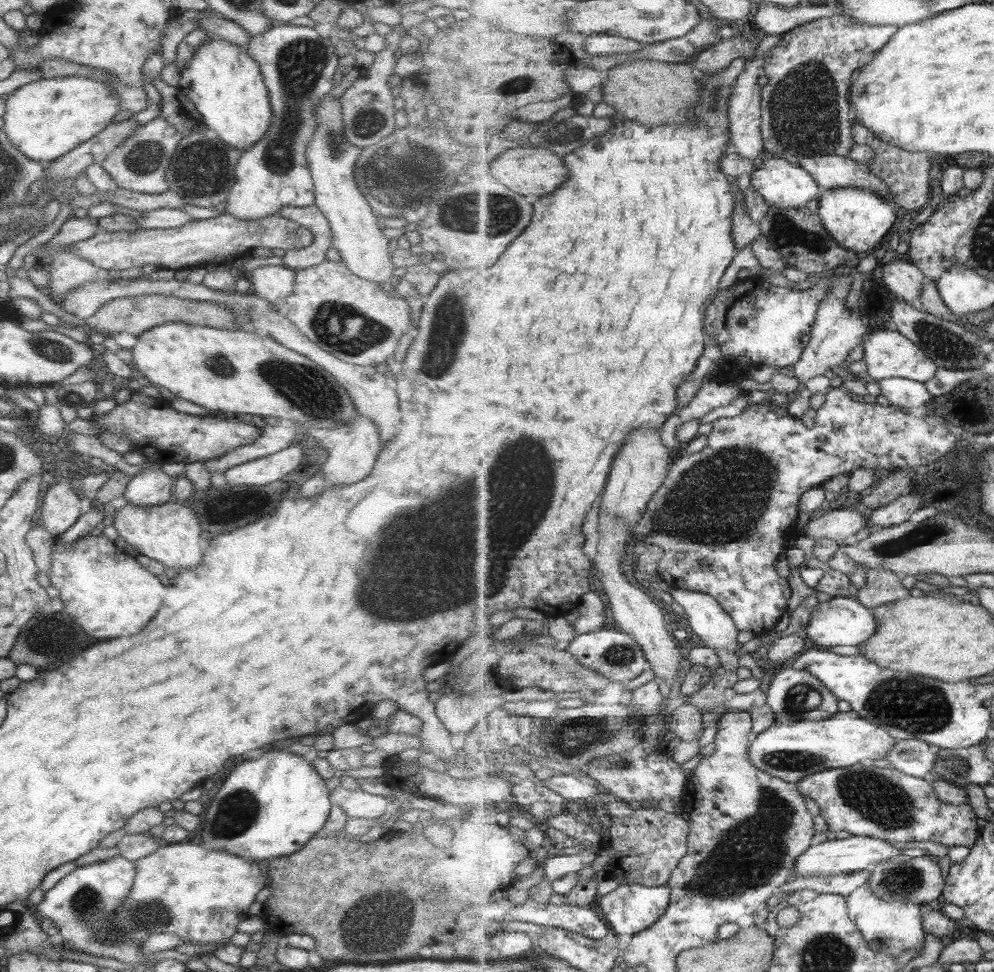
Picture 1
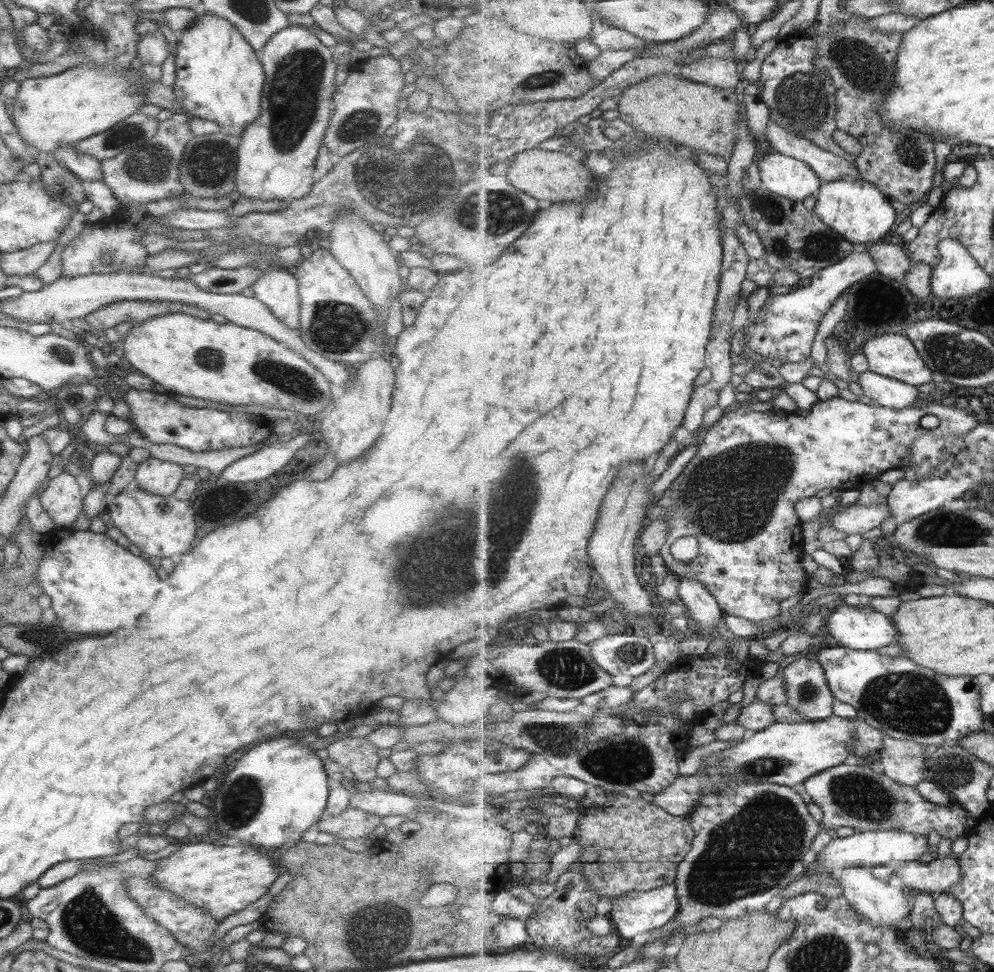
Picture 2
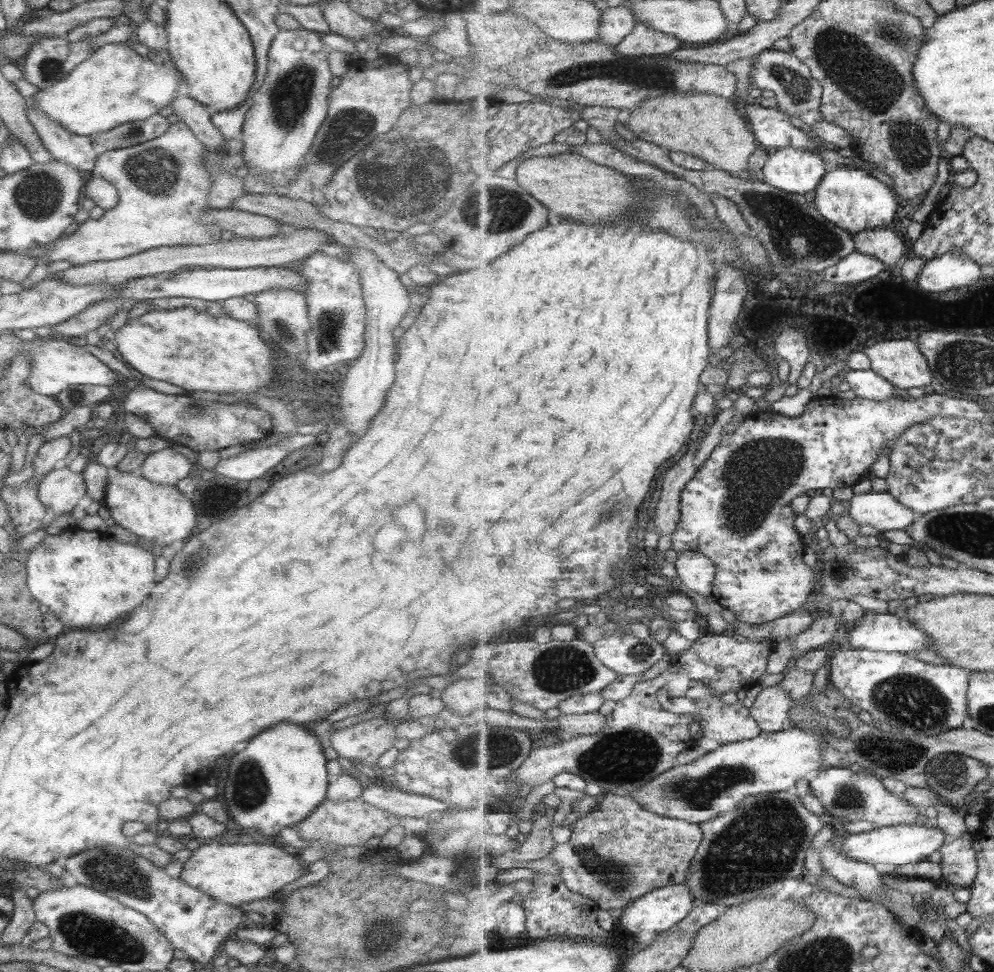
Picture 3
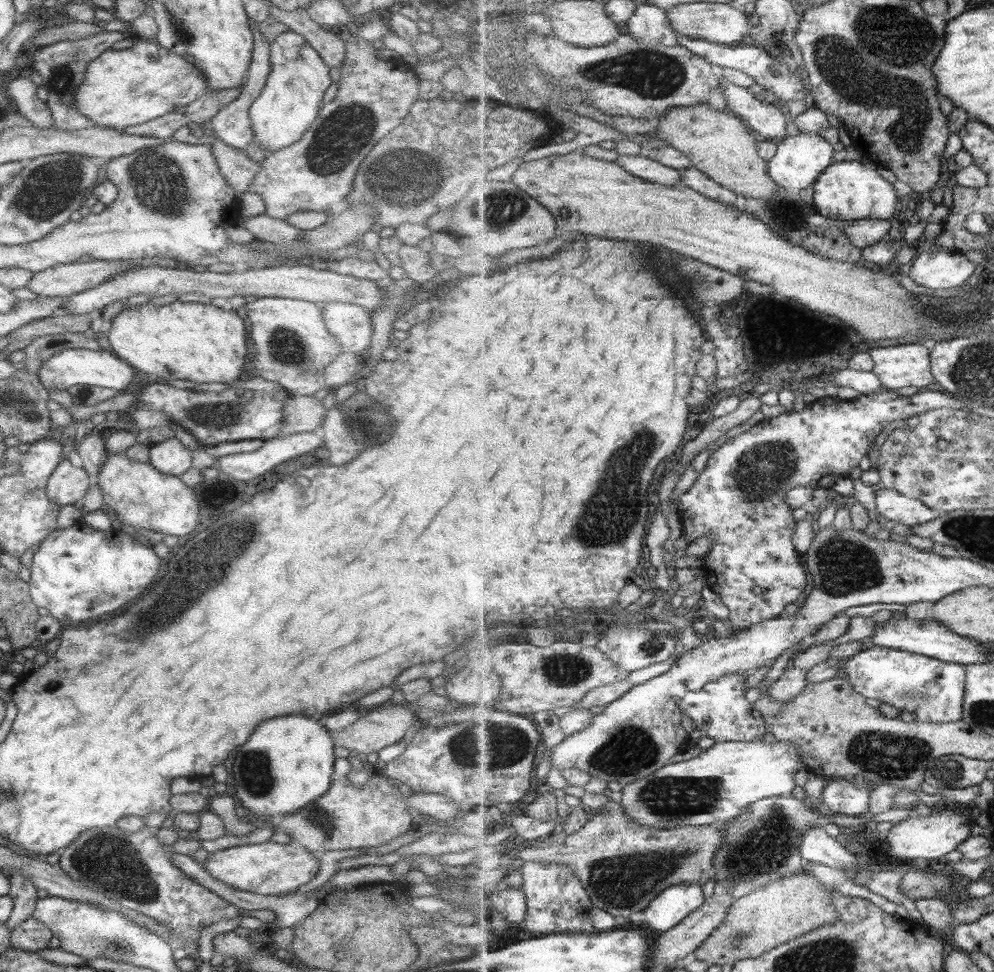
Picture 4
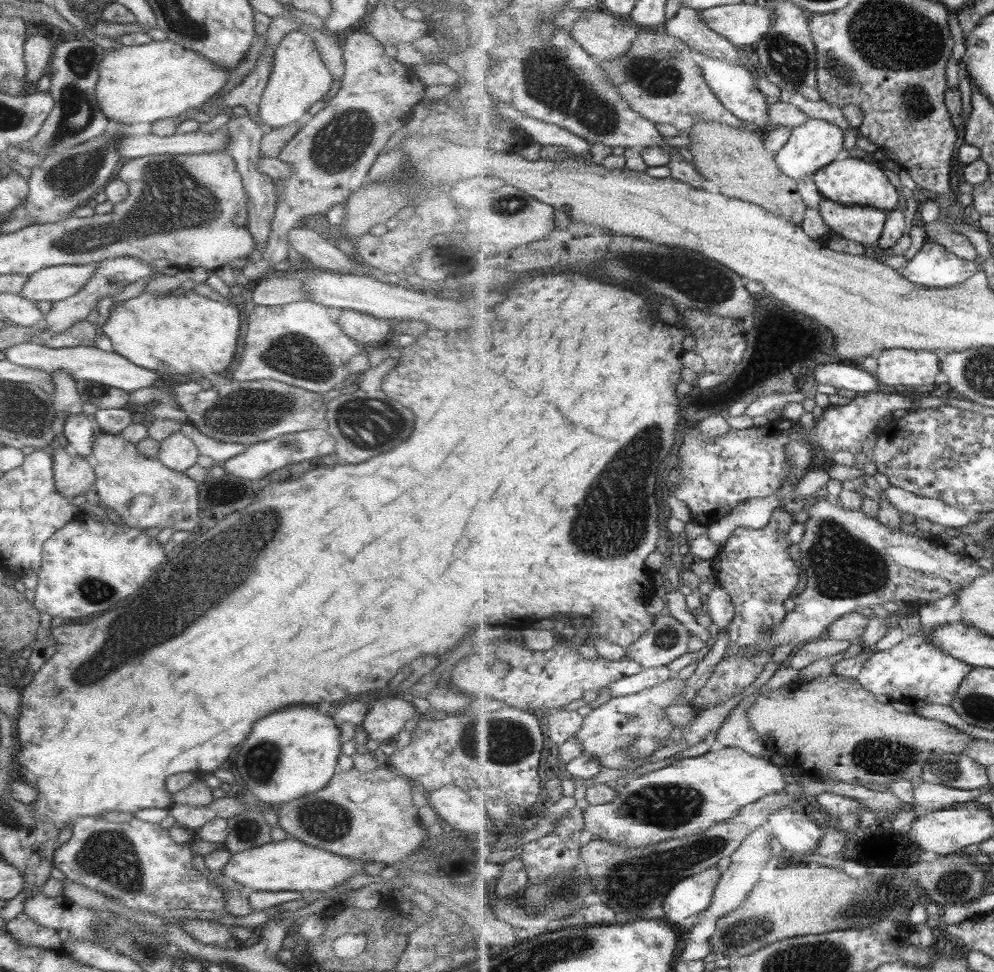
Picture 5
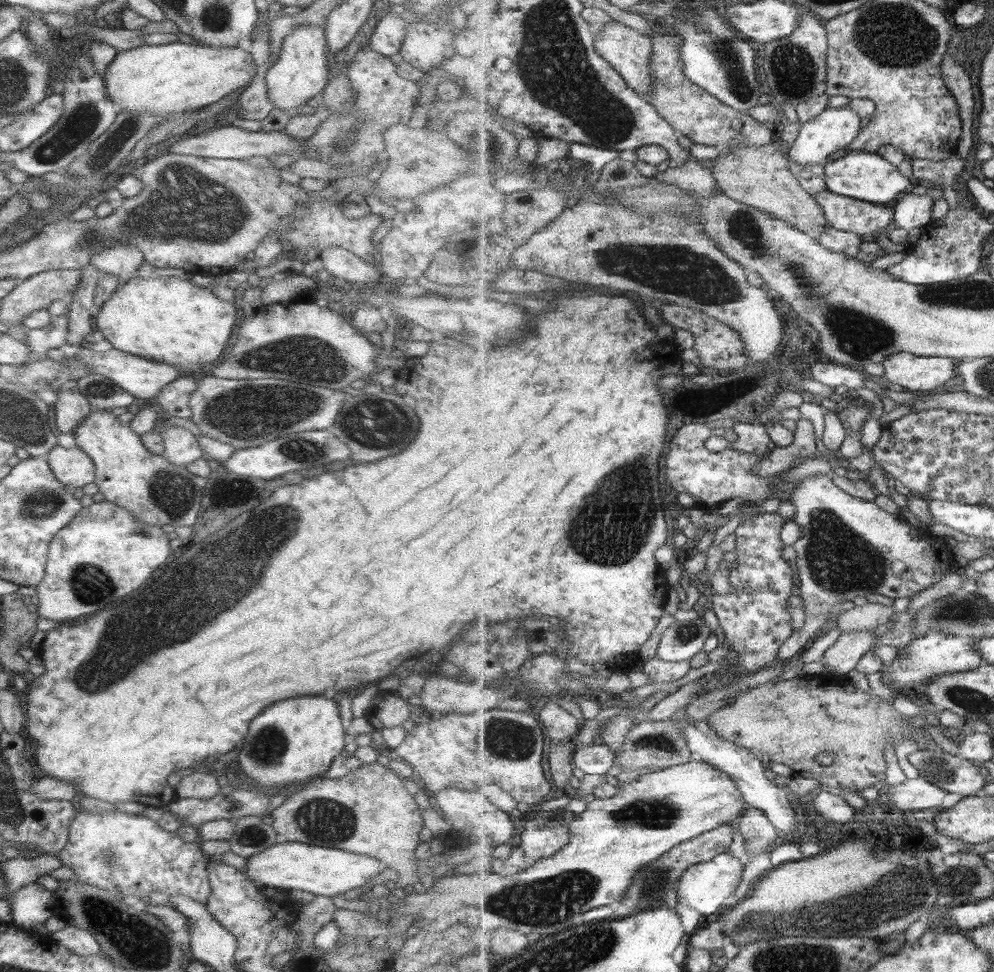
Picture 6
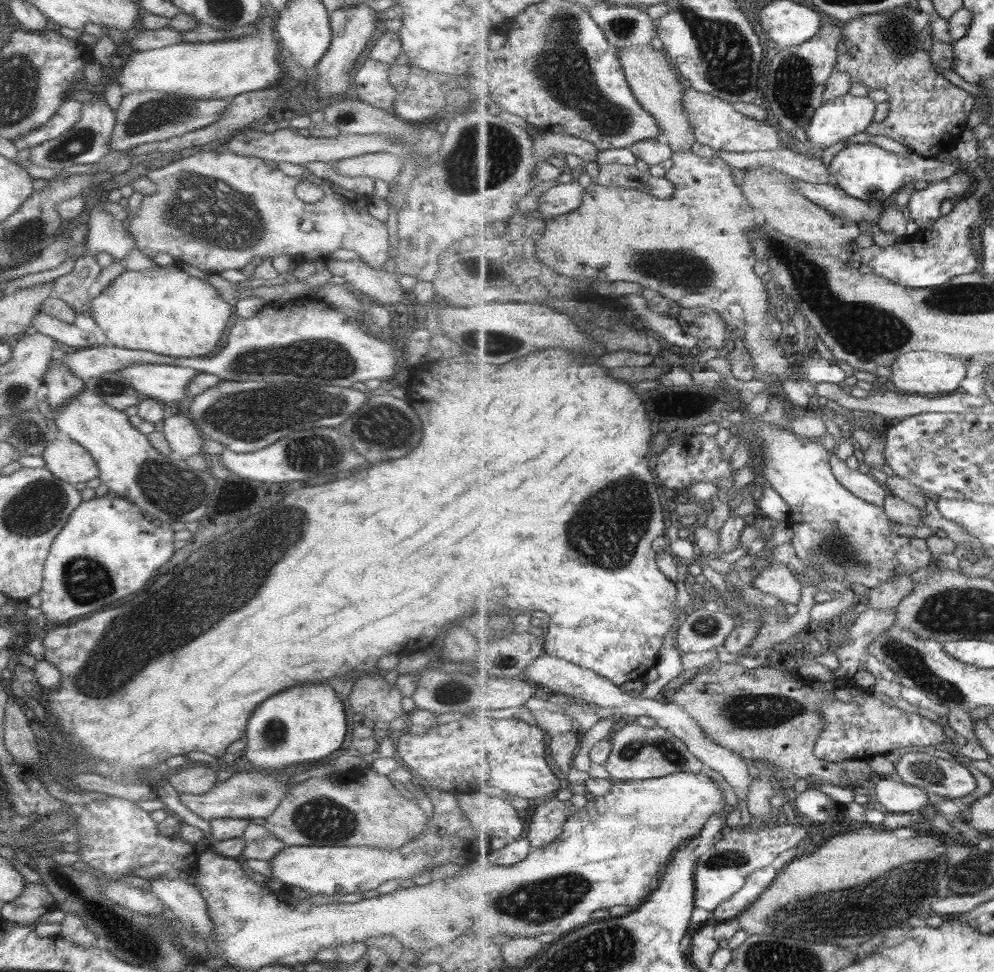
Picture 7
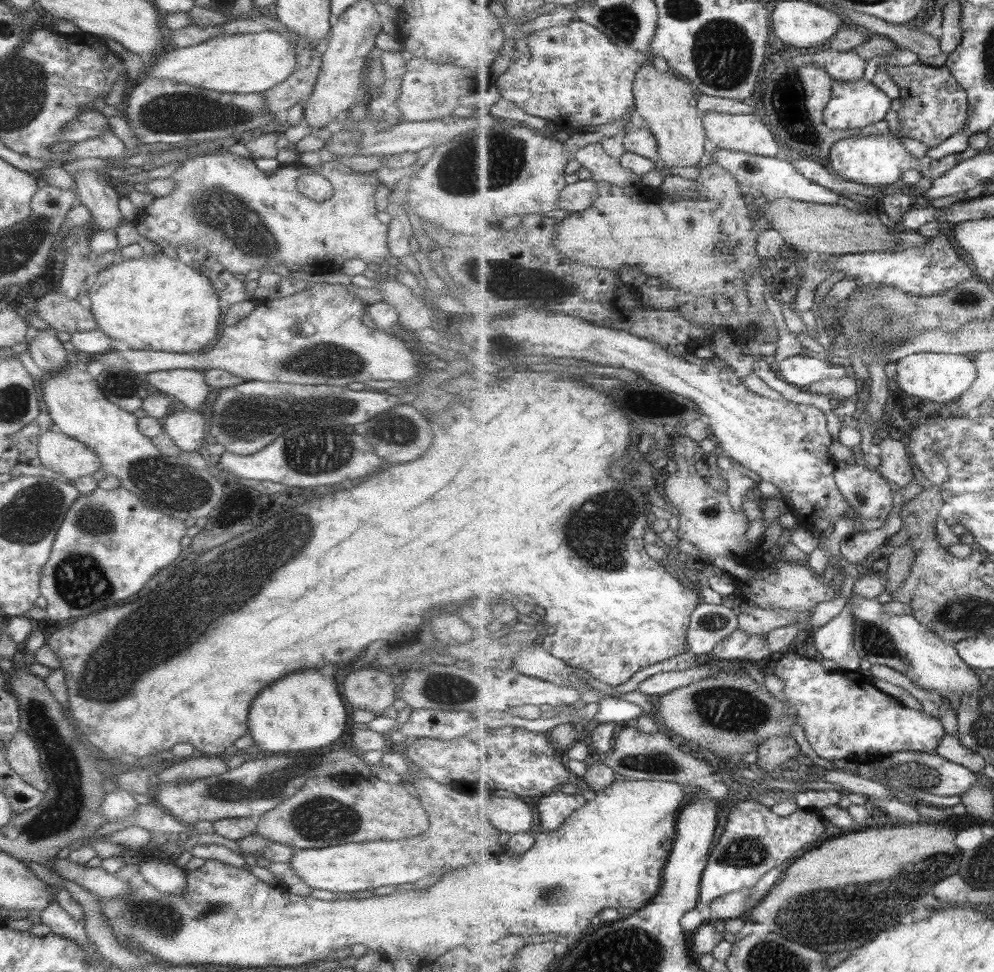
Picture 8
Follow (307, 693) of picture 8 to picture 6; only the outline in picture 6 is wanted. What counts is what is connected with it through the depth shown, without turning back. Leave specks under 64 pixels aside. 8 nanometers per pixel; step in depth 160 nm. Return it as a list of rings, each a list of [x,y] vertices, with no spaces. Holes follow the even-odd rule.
[[[321,696],[281,700],[251,720],[237,762],[257,790],[277,793],[281,787],[323,777],[331,761],[343,750],[343,737],[344,728],[333,700]]]

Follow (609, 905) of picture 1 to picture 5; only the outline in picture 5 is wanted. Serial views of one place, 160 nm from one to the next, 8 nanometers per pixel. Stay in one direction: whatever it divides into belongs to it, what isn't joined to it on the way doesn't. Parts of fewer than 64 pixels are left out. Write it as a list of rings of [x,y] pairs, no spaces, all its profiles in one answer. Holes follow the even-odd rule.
[[[714,864],[705,872],[688,876],[678,882],[663,903],[665,916],[661,920],[680,930],[685,928],[688,925],[687,918],[695,916],[697,912],[709,910],[720,880],[721,873]]]

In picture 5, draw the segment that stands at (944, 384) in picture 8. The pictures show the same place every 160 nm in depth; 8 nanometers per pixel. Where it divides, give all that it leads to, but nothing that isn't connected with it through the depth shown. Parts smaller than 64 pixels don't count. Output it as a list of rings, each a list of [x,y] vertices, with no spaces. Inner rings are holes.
[[[892,348],[879,353],[875,376],[885,386],[935,386],[942,356],[929,350]]]

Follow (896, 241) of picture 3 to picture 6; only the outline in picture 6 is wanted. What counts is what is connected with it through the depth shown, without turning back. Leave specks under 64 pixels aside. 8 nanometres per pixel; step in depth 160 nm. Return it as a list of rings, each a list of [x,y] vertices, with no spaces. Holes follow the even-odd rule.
[[[826,189],[815,198],[824,208],[829,226],[858,234],[864,239],[874,237],[894,222],[894,207],[857,200]]]

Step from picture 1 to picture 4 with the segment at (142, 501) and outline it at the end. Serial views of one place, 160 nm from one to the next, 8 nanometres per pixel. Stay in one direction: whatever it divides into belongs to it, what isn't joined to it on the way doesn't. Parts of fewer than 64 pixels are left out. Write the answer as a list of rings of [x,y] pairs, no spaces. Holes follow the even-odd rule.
[[[175,438],[148,447],[147,462],[165,476],[179,476],[191,467],[190,450]]]

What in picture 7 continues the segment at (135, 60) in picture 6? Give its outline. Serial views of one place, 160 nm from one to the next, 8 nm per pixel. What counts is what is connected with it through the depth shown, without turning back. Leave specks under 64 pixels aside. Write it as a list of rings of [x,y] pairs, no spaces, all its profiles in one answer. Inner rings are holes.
[[[261,20],[259,31],[261,31],[259,35],[243,37],[233,41],[179,42],[161,48],[134,51],[128,56],[127,61],[118,68],[117,83],[123,94],[150,90],[151,92],[162,92],[163,94],[172,94],[173,96],[195,100],[228,100],[244,92],[270,88],[278,82],[283,71],[279,69],[277,61],[275,61],[277,43],[273,38],[272,23]]]

